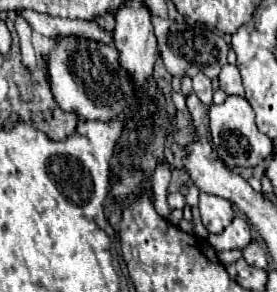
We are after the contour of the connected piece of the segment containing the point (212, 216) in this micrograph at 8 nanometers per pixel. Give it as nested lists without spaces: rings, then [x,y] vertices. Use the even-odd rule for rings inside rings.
[[[202,192],[200,194],[200,216],[202,216],[202,224],[206,226],[210,234],[222,234],[224,228],[234,218],[234,206],[228,200]]]

